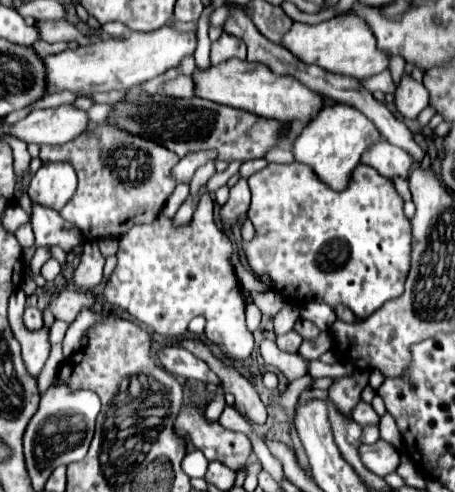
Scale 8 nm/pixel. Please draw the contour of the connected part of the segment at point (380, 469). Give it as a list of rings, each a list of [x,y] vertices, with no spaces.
[[[378,440],[374,444],[362,444],[360,458],[362,458],[364,466],[370,472],[376,472],[378,476],[386,476],[386,474],[394,472],[400,464],[398,450],[386,440]]]

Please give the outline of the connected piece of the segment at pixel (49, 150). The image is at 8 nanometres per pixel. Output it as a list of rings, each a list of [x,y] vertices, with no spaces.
[[[96,126],[70,144],[42,146],[40,158],[42,162],[68,160],[74,166],[78,174],[78,188],[60,214],[64,220],[76,224],[86,240],[122,236],[136,224],[150,224],[174,192],[176,182],[172,178],[172,168],[180,160],[178,154],[162,148],[160,144],[106,126]]]

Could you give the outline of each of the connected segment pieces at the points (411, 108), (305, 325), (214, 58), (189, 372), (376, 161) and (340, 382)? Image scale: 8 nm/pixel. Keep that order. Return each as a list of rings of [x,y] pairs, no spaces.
[[[402,76],[402,82],[394,92],[394,106],[406,120],[414,120],[420,110],[428,106],[428,92],[424,84],[418,84],[412,76]]]
[[[310,320],[298,322],[298,324],[294,326],[294,330],[296,330],[304,340],[314,340],[314,338],[318,338],[318,334],[320,334],[320,330],[316,328],[316,324],[312,324]]]
[[[222,32],[222,36],[212,42],[212,52],[210,52],[210,62],[216,66],[228,58],[238,58],[245,60],[247,55],[246,44],[242,42],[242,38],[232,36],[228,32]]]
[[[166,346],[166,350],[158,352],[158,364],[164,366],[170,374],[180,376],[180,378],[194,378],[204,384],[214,382],[218,384],[218,376],[208,368],[208,364],[188,350],[176,348],[176,346]]]
[[[378,140],[362,154],[362,164],[376,168],[386,178],[390,178],[394,174],[406,178],[410,166],[412,166],[412,160],[406,152],[402,152],[402,148],[392,146],[386,140]]]
[[[368,372],[364,376],[344,376],[336,378],[336,382],[328,390],[328,400],[336,406],[336,410],[350,418],[352,408],[360,402],[360,392],[368,384]]]

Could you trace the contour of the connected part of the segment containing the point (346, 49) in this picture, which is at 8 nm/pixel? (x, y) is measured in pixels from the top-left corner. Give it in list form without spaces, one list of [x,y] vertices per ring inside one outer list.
[[[344,14],[320,24],[302,24],[294,22],[292,28],[284,34],[280,44],[290,50],[302,64],[316,64],[322,70],[344,74],[352,78],[370,78],[380,74],[388,66],[388,56],[378,52],[376,40],[366,26],[366,22],[354,14]]]

